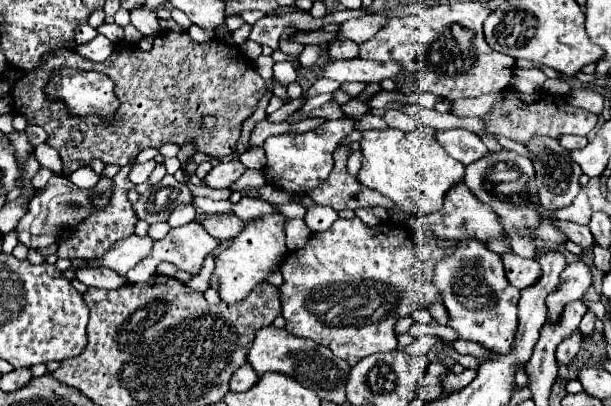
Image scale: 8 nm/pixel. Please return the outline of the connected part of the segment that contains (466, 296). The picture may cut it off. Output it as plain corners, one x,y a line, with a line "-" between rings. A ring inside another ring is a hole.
480,239
456,241
454,253
442,257
434,267
432,283
442,295
448,311
448,327
458,333
458,339
476,341
486,349
508,353
512,333
516,331
520,291
504,277
502,257
486,247

